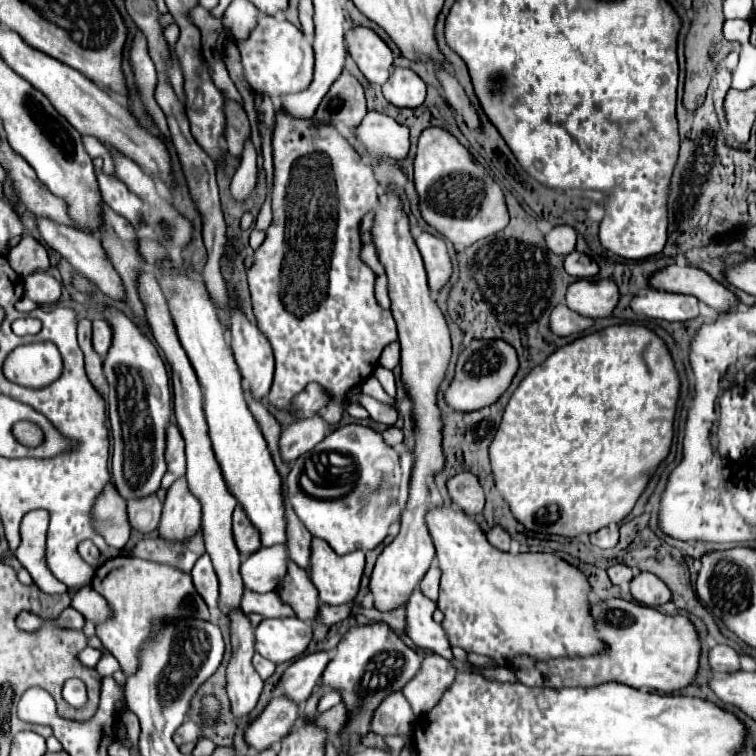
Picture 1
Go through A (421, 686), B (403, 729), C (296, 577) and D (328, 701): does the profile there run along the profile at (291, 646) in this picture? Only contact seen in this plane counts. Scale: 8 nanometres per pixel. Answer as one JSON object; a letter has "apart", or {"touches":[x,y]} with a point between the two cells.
{"A":"apart","B":"apart","C":{"touches":[302,619]},"D":"apart"}

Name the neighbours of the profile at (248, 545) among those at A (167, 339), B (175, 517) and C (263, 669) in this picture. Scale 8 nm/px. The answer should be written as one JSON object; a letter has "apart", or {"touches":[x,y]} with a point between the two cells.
{"A":{"touches":[232,534]},"B":"apart","C":"apart"}

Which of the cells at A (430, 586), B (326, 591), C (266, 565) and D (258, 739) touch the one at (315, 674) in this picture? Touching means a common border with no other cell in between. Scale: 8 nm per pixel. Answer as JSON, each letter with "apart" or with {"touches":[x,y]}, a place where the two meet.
{"A":"apart","B":"apart","C":"apart","D":{"touches":[289,698]}}

